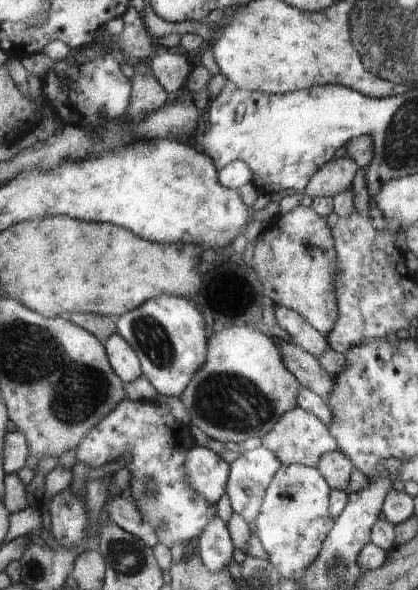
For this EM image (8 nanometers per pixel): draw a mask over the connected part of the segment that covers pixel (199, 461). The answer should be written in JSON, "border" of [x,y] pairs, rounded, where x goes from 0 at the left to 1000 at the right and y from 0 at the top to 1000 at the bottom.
{"border":[[[464,753],[445,790],[464,831],[512,856],[526,849],[545,829],[548,786],[505,761]]]}

